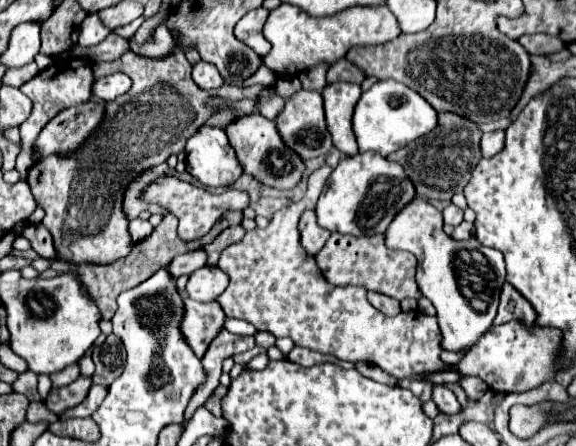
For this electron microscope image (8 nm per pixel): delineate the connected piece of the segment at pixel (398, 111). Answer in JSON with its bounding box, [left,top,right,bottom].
[354,81,438,157]

